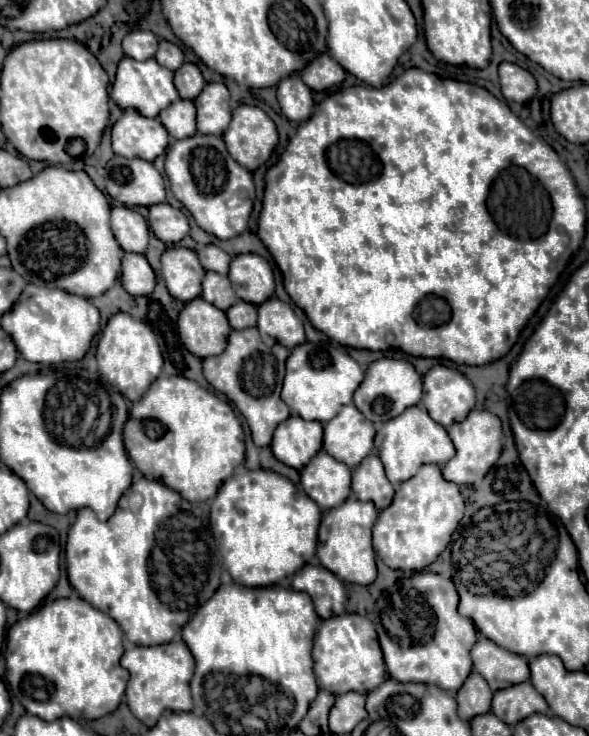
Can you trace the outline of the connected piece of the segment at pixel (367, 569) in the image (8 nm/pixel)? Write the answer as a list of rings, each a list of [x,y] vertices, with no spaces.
[[[350,496],[344,504],[338,508],[328,510],[322,516],[320,530],[318,530],[318,560],[324,568],[330,568],[340,580],[354,582],[354,584],[370,584],[376,578],[376,560],[374,560],[374,548],[370,530],[374,526],[374,520],[378,516],[378,510],[370,502],[356,500]]]

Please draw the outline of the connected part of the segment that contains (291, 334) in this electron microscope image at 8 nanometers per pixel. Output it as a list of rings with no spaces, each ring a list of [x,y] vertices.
[[[272,296],[270,300],[258,306],[258,330],[260,336],[272,338],[266,344],[282,344],[286,348],[294,348],[302,344],[304,328],[292,306]]]

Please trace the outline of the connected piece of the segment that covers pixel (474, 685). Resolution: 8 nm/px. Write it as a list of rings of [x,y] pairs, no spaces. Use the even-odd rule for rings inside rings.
[[[472,670],[462,688],[456,692],[456,702],[458,702],[458,716],[462,720],[472,720],[478,714],[490,712],[492,690],[488,688],[486,680]]]

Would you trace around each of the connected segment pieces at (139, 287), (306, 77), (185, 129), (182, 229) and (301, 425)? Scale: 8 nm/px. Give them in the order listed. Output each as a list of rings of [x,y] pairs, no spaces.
[[[126,254],[122,260],[122,286],[132,296],[148,296],[156,286],[156,274],[144,254]]]
[[[320,54],[300,72],[300,78],[304,80],[304,84],[308,88],[322,92],[322,90],[328,90],[332,86],[342,84],[342,80],[346,78],[346,72],[332,56]]]
[[[176,100],[160,112],[160,120],[172,138],[186,138],[196,132],[196,112],[192,100]]]
[[[168,202],[150,206],[148,222],[154,234],[166,244],[178,244],[188,234],[188,218],[182,210],[170,206]]]
[[[294,414],[278,424],[270,448],[282,464],[300,470],[310,462],[310,456],[322,448],[322,424],[316,420],[302,420]]]

